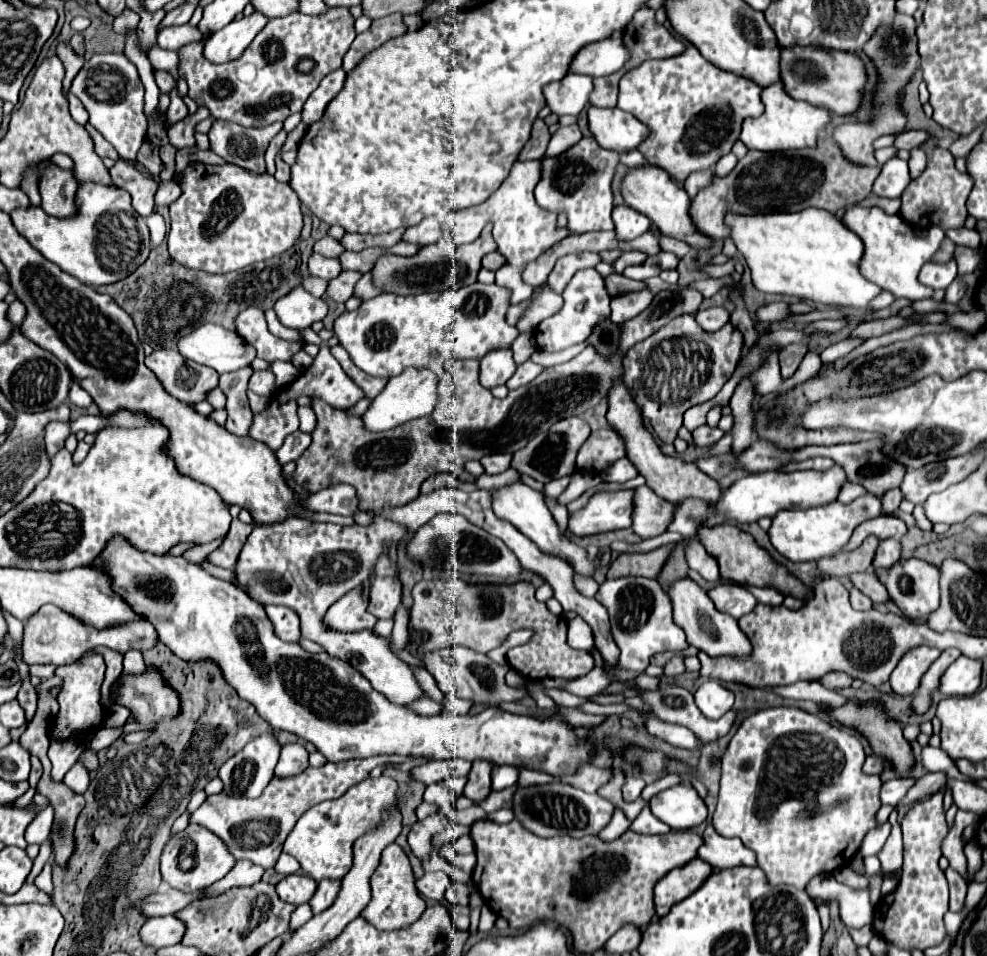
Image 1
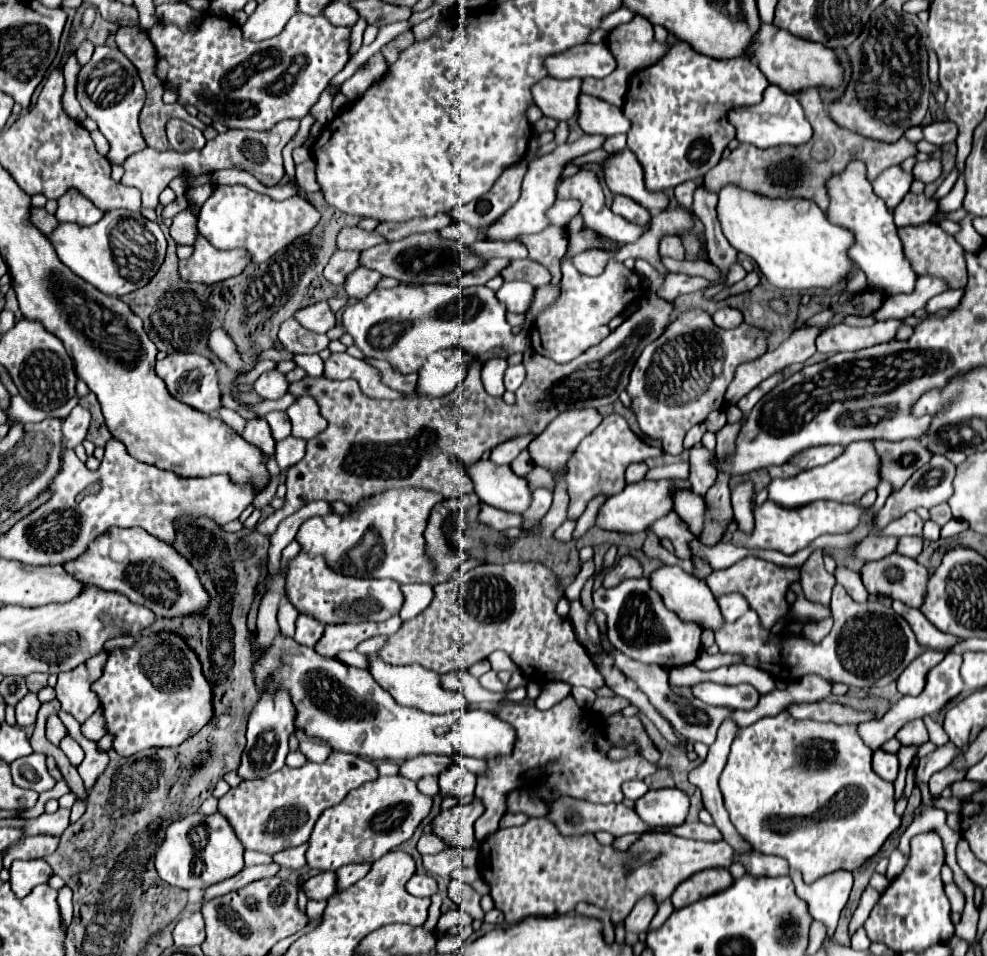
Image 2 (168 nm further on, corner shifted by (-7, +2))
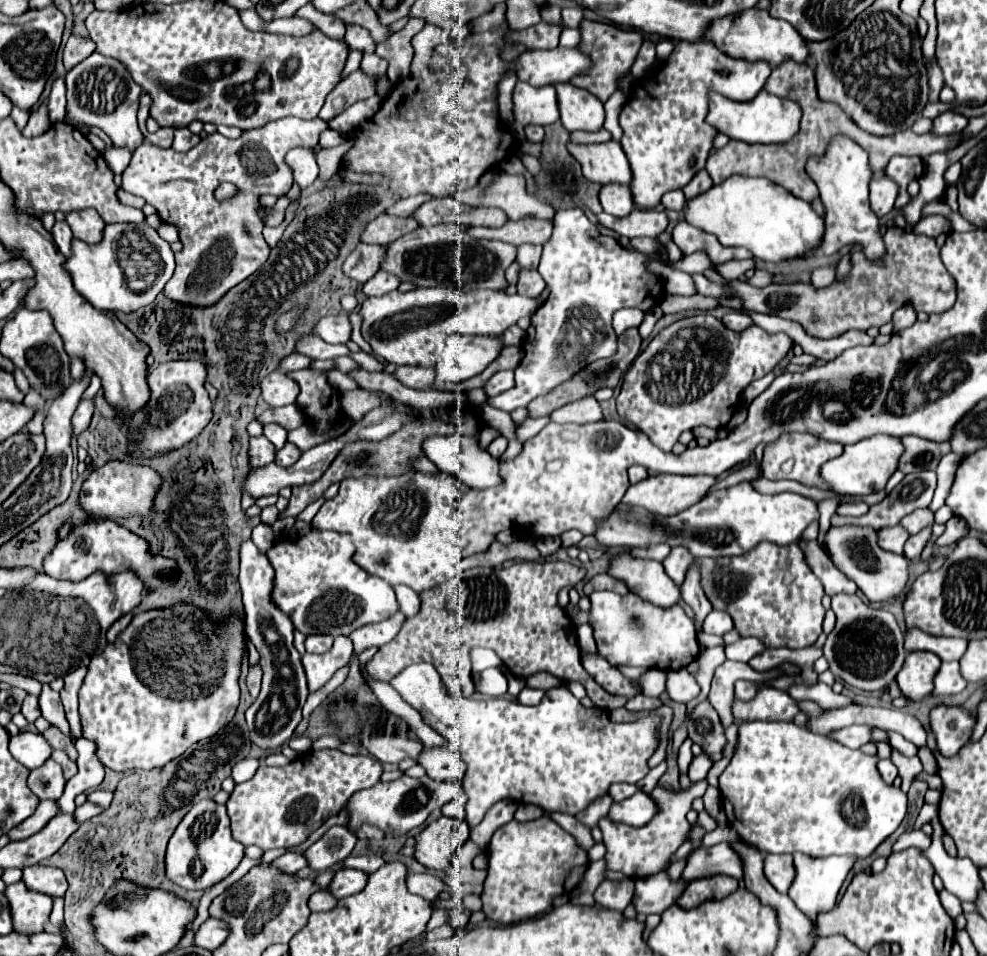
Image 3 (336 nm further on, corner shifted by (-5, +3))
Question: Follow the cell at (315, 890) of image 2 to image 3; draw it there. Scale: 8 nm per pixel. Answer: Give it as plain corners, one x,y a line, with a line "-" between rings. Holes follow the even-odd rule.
342,867
342,869
338,869
338,871
334,873
334,877
332,877
330,885
328,885
328,891
330,891
334,897
342,899
342,897
354,895
354,893
358,893
360,889
364,889
366,879
368,879
366,873
356,871
356,869
346,869
346,867

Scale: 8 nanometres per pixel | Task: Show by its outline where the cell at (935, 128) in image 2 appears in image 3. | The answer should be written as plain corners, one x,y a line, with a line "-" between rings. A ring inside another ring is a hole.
942,113
934,119
934,125
930,129
930,133
934,135
954,135
954,133
960,133
964,127
968,125
968,119
962,117
962,115
956,115
956,113

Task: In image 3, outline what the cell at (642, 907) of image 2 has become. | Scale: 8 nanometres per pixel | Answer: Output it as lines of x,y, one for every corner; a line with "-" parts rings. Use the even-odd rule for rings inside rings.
660,871
652,877
642,877
636,879
636,891
632,897
632,905
636,909
636,913
642,915
650,915
650,913
662,913
664,909
668,909
678,893
684,889
686,881
670,881
668,873

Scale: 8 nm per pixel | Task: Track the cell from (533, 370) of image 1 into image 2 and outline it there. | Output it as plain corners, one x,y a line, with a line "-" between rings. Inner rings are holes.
518,364
518,366
508,366
508,374
504,374
504,388
510,390
510,392
516,392
520,388
520,384
524,382
524,366

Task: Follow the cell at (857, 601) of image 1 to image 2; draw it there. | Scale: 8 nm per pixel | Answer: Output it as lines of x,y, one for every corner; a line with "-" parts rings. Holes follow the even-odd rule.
836,566
834,578
836,578
836,582
840,582
840,584
846,588
846,592
848,592
856,602
864,602
864,600
868,598
868,592
866,592
866,588
864,588
858,572
854,572
854,570
850,570
850,568
844,568
844,566

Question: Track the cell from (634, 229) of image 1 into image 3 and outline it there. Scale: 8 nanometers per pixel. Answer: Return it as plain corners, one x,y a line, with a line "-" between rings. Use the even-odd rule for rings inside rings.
604,185
600,189
600,203
604,207
606,213
614,215
614,217
628,217
636,205
632,199
632,191
628,185

